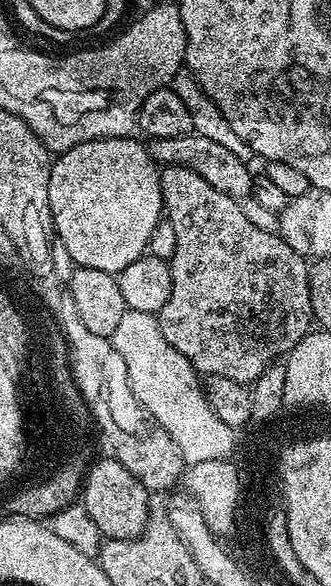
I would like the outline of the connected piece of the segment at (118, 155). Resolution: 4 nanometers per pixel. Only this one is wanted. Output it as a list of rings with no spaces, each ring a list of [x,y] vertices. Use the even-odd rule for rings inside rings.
[[[119,137],[116,139],[93,139],[84,141],[72,149],[61,152],[51,162],[50,176],[48,177],[48,205],[50,206],[50,222],[52,224],[53,234],[62,242],[62,247],[66,250],[68,258],[78,267],[87,267],[88,269],[100,269],[107,271],[112,276],[117,276],[132,261],[136,261],[142,255],[147,254],[150,239],[154,236],[154,231],[158,227],[158,222],[164,218],[164,206],[162,204],[162,185],[159,164],[155,163],[154,158],[150,156],[150,148],[145,142],[137,143],[134,137]]]

